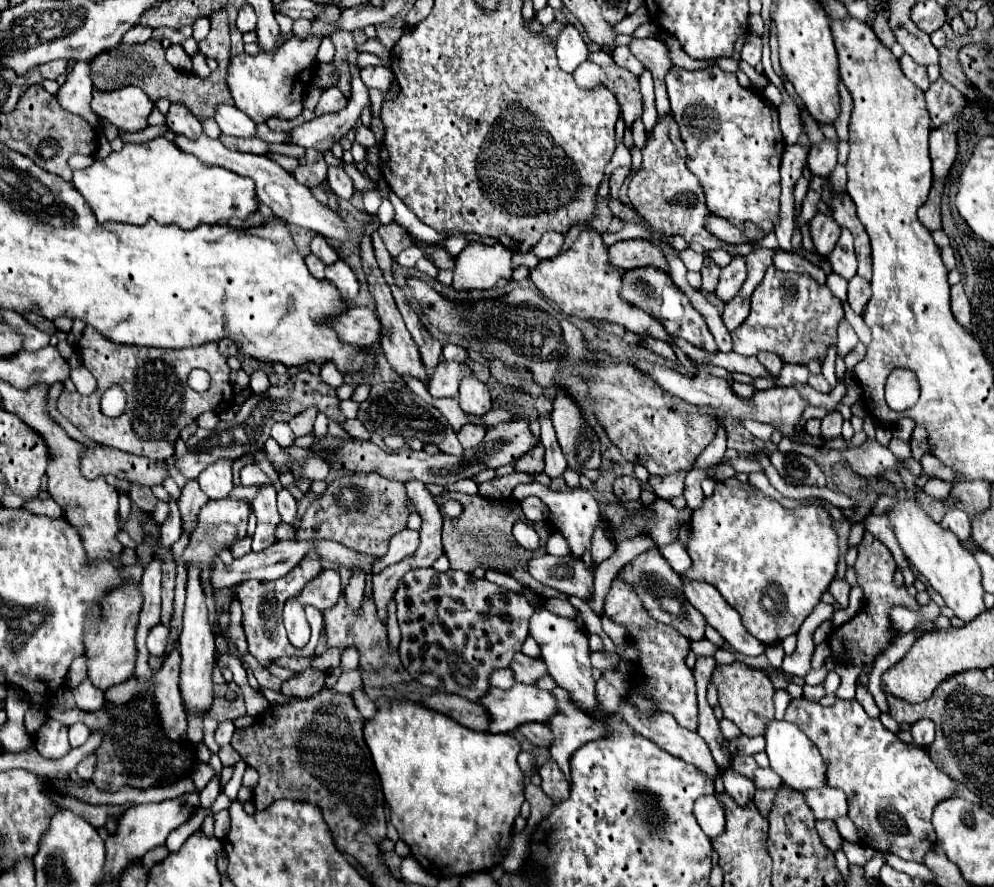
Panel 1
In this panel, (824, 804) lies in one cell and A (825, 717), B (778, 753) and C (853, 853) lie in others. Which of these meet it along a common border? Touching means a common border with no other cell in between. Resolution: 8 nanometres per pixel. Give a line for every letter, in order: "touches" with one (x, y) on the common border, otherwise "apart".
A: touches (844, 793)
B: touches (814, 789)
C: apart

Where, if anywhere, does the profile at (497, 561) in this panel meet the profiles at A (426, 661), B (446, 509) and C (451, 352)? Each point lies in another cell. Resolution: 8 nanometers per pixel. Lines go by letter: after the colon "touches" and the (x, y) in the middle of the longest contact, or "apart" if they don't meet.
A: touches (461, 570)
B: touches (457, 502)
C: apart

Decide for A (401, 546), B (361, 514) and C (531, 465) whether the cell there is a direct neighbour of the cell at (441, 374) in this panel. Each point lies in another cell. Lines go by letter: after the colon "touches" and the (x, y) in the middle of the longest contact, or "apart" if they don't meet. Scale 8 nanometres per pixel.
A: apart
B: apart
C: apart

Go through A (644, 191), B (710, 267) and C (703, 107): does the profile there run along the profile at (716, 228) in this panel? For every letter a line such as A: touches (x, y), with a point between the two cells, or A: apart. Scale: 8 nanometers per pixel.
A: touches (709, 233)
B: apart
C: touches (736, 226)

